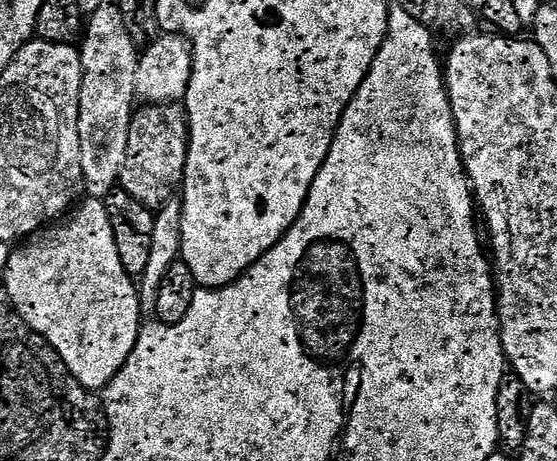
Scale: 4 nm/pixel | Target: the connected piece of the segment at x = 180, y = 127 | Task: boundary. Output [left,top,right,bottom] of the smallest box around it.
[120,103,189,209]

